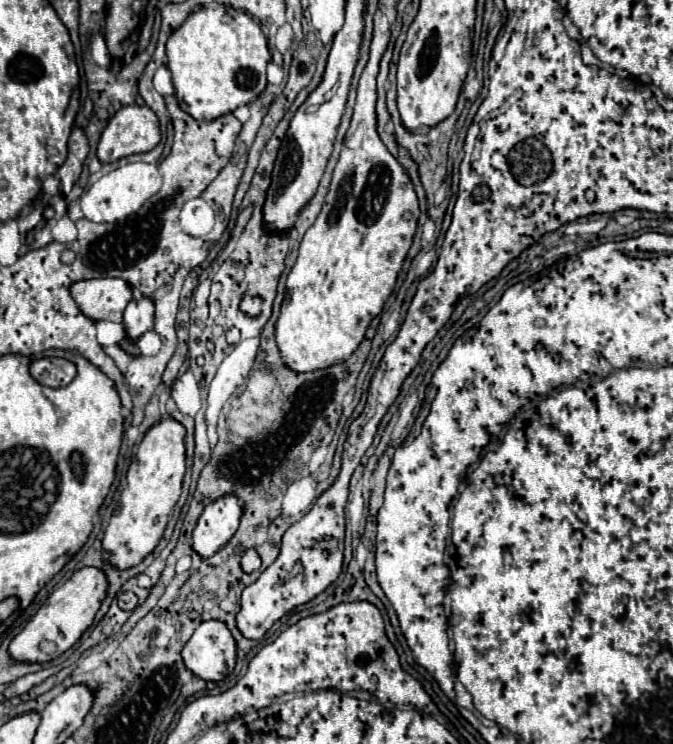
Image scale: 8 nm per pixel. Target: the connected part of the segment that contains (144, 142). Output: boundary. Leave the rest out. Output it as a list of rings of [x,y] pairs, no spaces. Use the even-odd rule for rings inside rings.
[[[146,105],[122,107],[102,131],[98,159],[112,163],[134,153],[146,153],[160,143],[158,117]]]

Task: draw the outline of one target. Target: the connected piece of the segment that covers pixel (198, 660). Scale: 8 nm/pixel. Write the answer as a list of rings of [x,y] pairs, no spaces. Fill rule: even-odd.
[[[202,621],[182,649],[184,665],[204,681],[220,681],[236,665],[236,641],[222,621]]]

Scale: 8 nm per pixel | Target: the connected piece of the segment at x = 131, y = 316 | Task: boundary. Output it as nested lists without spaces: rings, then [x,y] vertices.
[[[142,297],[140,301],[130,301],[124,311],[122,323],[126,329],[126,337],[136,343],[140,335],[154,327],[154,303],[150,303],[150,299],[146,297]]]

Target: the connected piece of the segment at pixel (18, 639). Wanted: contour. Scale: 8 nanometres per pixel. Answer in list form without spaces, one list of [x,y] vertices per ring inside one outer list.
[[[82,567],[78,569],[64,585],[54,589],[46,603],[38,609],[38,613],[28,621],[28,625],[18,633],[10,643],[10,655],[16,661],[30,661],[30,663],[44,663],[52,661],[64,651],[68,651],[82,633],[92,625],[94,615],[100,609],[102,599],[108,591],[108,579],[102,569],[98,567]]]

